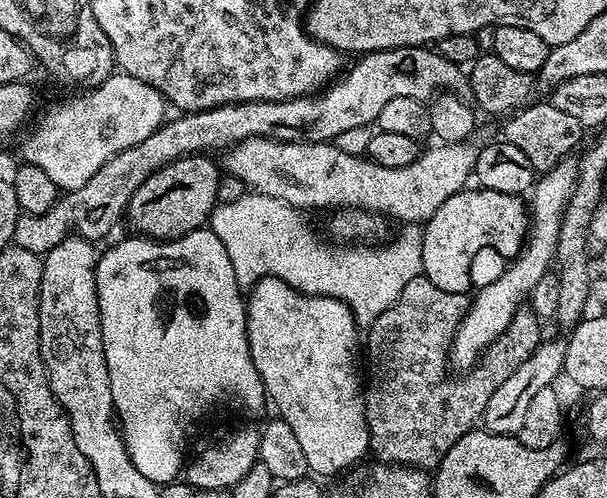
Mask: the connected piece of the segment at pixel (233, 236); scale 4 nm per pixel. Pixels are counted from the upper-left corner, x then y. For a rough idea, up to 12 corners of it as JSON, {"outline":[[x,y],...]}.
{"outline":[[253,191],[216,207],[240,288],[276,276],[369,326],[423,275],[423,228],[326,244]]}

